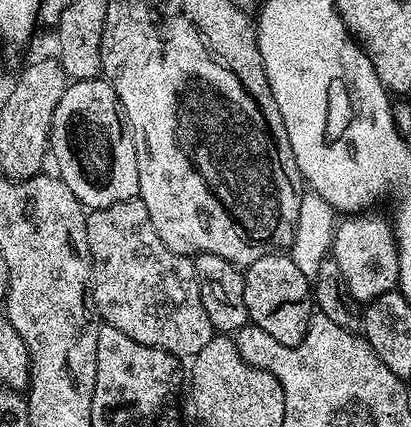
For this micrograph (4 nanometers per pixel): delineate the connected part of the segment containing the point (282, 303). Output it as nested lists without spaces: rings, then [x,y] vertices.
[[[276,253],[253,261],[243,271],[245,281],[245,309],[254,326],[265,329],[273,341],[295,347],[307,335],[313,314],[313,283],[292,261],[290,254]]]

